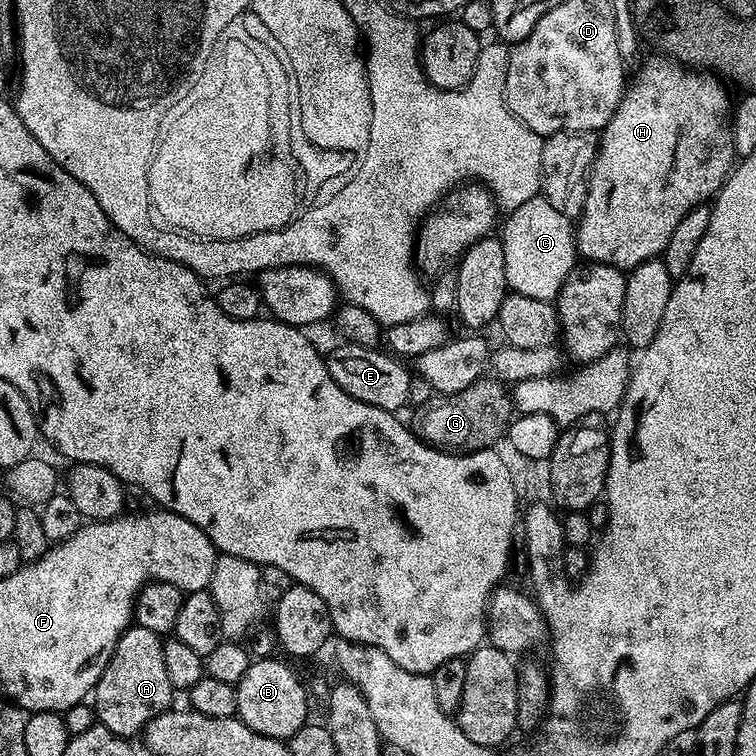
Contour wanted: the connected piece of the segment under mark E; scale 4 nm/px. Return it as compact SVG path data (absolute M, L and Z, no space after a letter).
M344 342L341 348L334 349L330 354L327 353L326 359L334 382L338 382L338 386L342 386L342 390L346 390L350 398L358 398L358 402L378 406L387 412L399 413L400 407L412 396L413 373L409 369L408 373L403 368L405 365L387 351Z

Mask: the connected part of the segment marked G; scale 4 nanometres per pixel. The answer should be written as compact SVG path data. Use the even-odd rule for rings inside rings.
M495 378L475 380L466 386L466 390L458 390L458 394L436 394L431 398L433 400L426 401L417 410L414 431L429 446L443 452L467 454L492 448L499 440L505 439L508 426L514 419L514 405L509 389Z

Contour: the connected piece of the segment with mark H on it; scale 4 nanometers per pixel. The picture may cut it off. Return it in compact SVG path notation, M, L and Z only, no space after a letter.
M671 58L658 59L662 60L652 60L641 70L640 77L633 86L631 83L631 86L625 91L624 97L620 99L620 105L614 118L610 118L610 122L599 133L596 161L592 163L592 170L588 177L584 213L578 217L578 223L575 225L576 250L585 261L614 266L621 270L631 270L637 268L642 262L657 259L666 250L666 242L670 242L670 234L674 234L674 226L678 226L678 222L682 222L682 218L686 218L686 214L690 214L690 210L707 205L719 192L720 187L728 181L728 175L732 173L732 169L737 163L738 157L732 141L732 121L730 119L734 104L731 99L728 101L728 92L724 89L725 81L704 70L689 70L683 63Z

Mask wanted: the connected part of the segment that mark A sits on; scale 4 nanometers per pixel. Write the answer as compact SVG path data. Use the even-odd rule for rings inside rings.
M129 626L102 678L94 689L94 707L97 721L105 724L114 734L125 738L139 737L149 722L173 707L174 689L166 674L164 640L154 630Z

